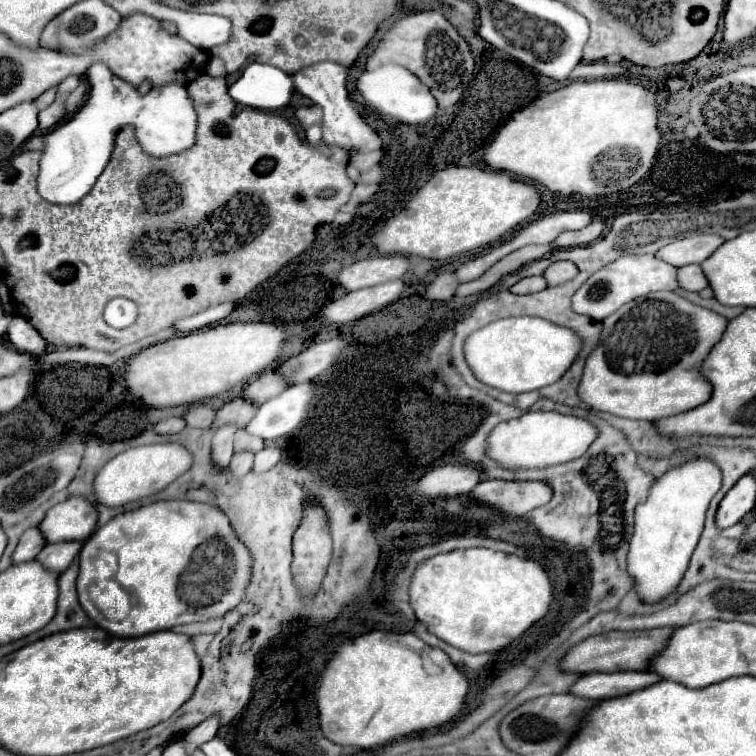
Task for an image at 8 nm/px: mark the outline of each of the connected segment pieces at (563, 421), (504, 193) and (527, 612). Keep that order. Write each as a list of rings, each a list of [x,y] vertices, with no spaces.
[[[528,411],[522,417],[510,419],[500,423],[488,437],[488,455],[498,461],[502,467],[508,469],[534,469],[534,467],[550,467],[550,465],[558,465],[558,463],[566,463],[572,459],[582,457],[582,453],[586,453],[586,449],[590,447],[590,443],[598,437],[598,429],[582,419],[582,417],[574,417],[574,415],[562,415],[558,411]]]
[[[448,165],[418,189],[408,207],[386,221],[372,237],[380,255],[416,255],[426,259],[448,259],[484,247],[518,223],[528,219],[540,205],[540,193],[530,183],[522,183],[508,173]]]
[[[456,549],[422,561],[410,583],[410,605],[418,621],[442,641],[466,653],[496,653],[508,647],[534,623],[542,621],[552,603],[552,585],[542,565],[534,559],[520,559],[492,549]]]

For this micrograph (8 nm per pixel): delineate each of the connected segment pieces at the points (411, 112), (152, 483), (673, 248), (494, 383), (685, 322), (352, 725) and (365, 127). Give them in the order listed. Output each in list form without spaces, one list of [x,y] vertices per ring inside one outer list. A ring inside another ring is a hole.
[[[390,63],[372,71],[362,71],[356,79],[356,89],[360,91],[368,107],[400,123],[426,123],[438,113],[438,103],[434,101],[434,95],[426,89],[426,85],[422,85],[422,81],[418,81],[418,77],[414,77],[414,73],[400,65]]]
[[[154,443],[154,445],[132,447],[116,455],[112,461],[108,461],[98,473],[98,477],[94,479],[98,503],[118,507],[128,501],[136,501],[140,497],[154,495],[166,485],[170,485],[176,477],[186,473],[186,469],[190,469],[192,463],[194,463],[194,457],[190,457],[190,451],[178,443]]]
[[[700,233],[700,235],[690,235],[684,239],[678,239],[666,247],[662,247],[656,255],[658,255],[658,259],[662,259],[670,265],[684,267],[690,263],[702,263],[722,243],[724,243],[724,239],[716,233]]]
[[[506,317],[472,333],[464,349],[470,369],[482,383],[508,393],[526,393],[556,383],[578,359],[582,339],[540,317]]]
[[[660,291],[660,301],[654,299],[654,295],[658,293],[638,299],[646,307],[646,343],[642,351],[636,353],[636,357],[654,357],[654,365],[650,367],[652,373],[618,373],[610,363],[614,331],[622,317],[630,313],[630,309],[634,309],[636,301],[632,301],[604,319],[602,341],[598,349],[592,351],[592,357],[586,359],[578,393],[580,399],[592,409],[608,411],[612,415],[628,419],[658,421],[696,409],[712,397],[712,385],[702,375],[702,363],[706,361],[710,349],[722,339],[722,331],[726,331],[728,319],[684,299],[674,291]],[[656,337],[660,337],[660,341]]]
[[[370,631],[366,635],[360,635],[352,641],[346,641],[338,647],[338,651],[332,655],[332,659],[328,661],[326,669],[322,671],[322,675],[316,679],[316,703],[318,703],[318,713],[320,713],[320,729],[324,733],[326,739],[330,739],[336,745],[352,745],[352,747],[360,747],[360,749],[376,749],[376,747],[384,747],[386,743],[398,741],[402,737],[410,737],[422,731],[430,731],[430,729],[440,729],[444,725],[448,725],[450,721],[454,721],[460,711],[466,707],[466,695],[468,695],[470,683],[466,679],[464,673],[460,673],[454,663],[448,659],[448,655],[444,651],[440,651],[438,647],[430,647],[426,645],[422,639],[418,639],[414,633],[392,633],[392,631]]]
[[[322,61],[322,63],[308,65],[308,67],[300,69],[294,75],[294,87],[302,95],[306,95],[312,103],[316,103],[316,105],[320,105],[324,109],[322,139],[328,145],[350,149],[352,153],[356,153],[356,151],[376,151],[376,149],[382,149],[380,135],[364,121],[364,117],[354,109],[352,101],[348,99],[346,75],[348,75],[348,69],[346,67],[342,67],[342,65],[334,63],[334,61]]]

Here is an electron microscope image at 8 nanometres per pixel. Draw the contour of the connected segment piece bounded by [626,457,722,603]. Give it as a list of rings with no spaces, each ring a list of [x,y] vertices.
[[[708,457],[690,459],[658,477],[644,503],[638,503],[626,569],[642,603],[660,603],[674,593],[688,569],[690,555],[704,529],[704,513],[722,485],[722,471]]]

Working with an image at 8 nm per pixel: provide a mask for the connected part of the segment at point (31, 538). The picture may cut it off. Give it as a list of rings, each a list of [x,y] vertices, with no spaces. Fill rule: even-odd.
[[[30,527],[24,531],[24,535],[20,537],[20,543],[12,555],[12,561],[14,563],[20,563],[20,561],[30,561],[34,559],[42,549],[44,549],[44,541],[42,541],[42,531],[38,527]]]

